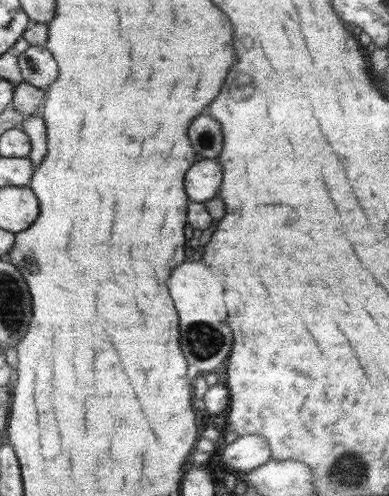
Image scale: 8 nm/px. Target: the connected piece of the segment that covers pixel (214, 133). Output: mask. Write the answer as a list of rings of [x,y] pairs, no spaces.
[[[200,116],[192,126],[192,142],[196,144],[196,152],[204,158],[216,158],[222,150],[222,130],[220,122],[212,116]]]

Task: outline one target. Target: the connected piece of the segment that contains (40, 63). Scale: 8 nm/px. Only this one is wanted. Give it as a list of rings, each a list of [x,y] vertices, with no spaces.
[[[32,45],[19,55],[24,80],[38,88],[50,88],[60,78],[60,66],[46,45]]]

